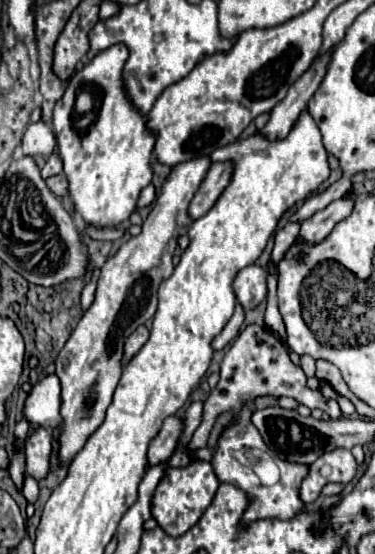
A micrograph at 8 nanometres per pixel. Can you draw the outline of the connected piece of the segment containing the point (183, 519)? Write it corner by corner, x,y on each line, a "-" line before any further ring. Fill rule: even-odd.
194,458
184,468
166,468
164,478
158,482
152,494
152,518
172,538
186,534
200,520
202,512
210,506
210,500
214,498
218,484
220,482
212,470
212,464
204,460

